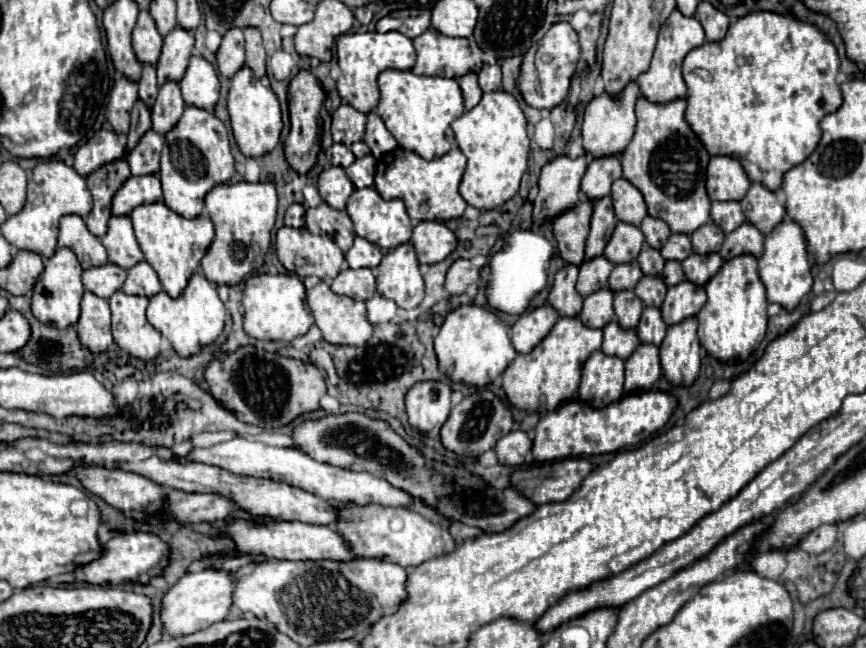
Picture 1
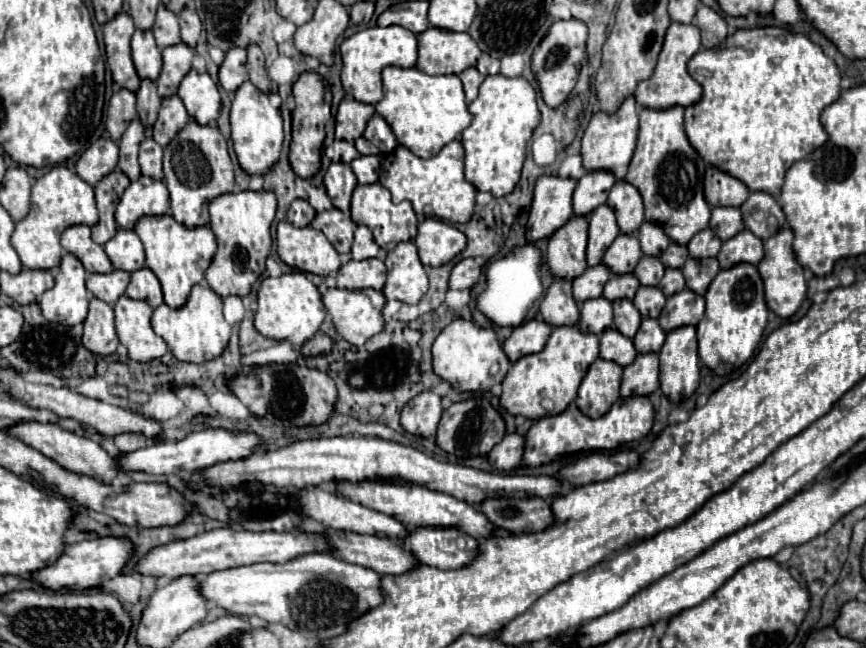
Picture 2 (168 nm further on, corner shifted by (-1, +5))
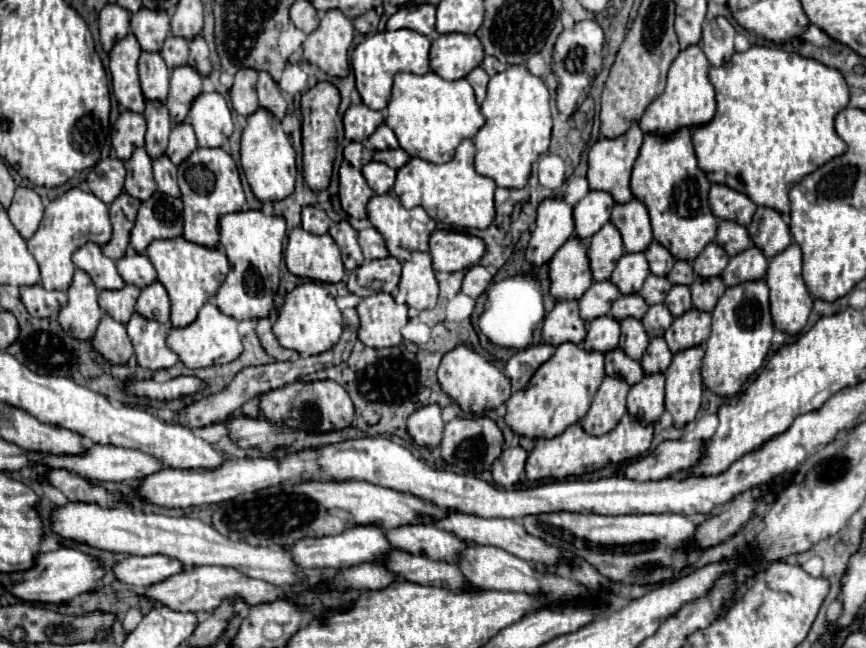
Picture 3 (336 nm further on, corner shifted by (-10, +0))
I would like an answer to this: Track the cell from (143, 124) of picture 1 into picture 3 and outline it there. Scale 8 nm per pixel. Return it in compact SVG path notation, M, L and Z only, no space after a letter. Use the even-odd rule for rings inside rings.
M136 148L132 158L126 160L124 190L138 200L148 200L156 192L156 182L152 178L152 160L144 148Z

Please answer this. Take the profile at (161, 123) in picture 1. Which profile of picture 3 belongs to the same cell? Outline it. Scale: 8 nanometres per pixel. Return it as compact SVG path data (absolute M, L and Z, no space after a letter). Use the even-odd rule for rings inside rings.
M180 122L180 124L172 126L166 156L174 164L180 164L184 160L184 156L188 156L188 152L192 152L192 148L196 148L196 146L198 146L198 142L196 142L196 134L194 134L192 124Z

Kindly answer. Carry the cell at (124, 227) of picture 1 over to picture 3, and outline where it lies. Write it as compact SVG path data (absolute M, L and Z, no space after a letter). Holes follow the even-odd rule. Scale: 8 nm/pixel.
M126 252L122 258L116 260L116 268L126 284L136 284L138 288L144 288L156 280L156 270L146 254L140 252Z

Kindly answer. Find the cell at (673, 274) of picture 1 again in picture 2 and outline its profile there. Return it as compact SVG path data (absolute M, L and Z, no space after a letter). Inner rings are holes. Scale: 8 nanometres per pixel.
M665 269L665 277L659 283L659 289L663 291L663 295L673 295L675 291L683 291L685 287L685 279L681 275L679 269Z

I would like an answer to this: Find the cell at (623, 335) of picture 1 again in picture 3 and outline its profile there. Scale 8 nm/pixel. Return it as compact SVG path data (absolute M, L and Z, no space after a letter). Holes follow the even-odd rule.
M614 348L614 350L606 352L606 374L620 376L620 378L628 380L628 384L632 386L632 384L636 384L636 380L640 380L640 376L644 376L644 370L638 360L630 358L624 350Z

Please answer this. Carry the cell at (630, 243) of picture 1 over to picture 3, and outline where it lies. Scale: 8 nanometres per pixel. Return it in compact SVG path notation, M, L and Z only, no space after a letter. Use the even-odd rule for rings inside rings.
M626 252L612 272L612 282L620 288L620 294L624 292L638 292L650 274L648 260L644 252Z

